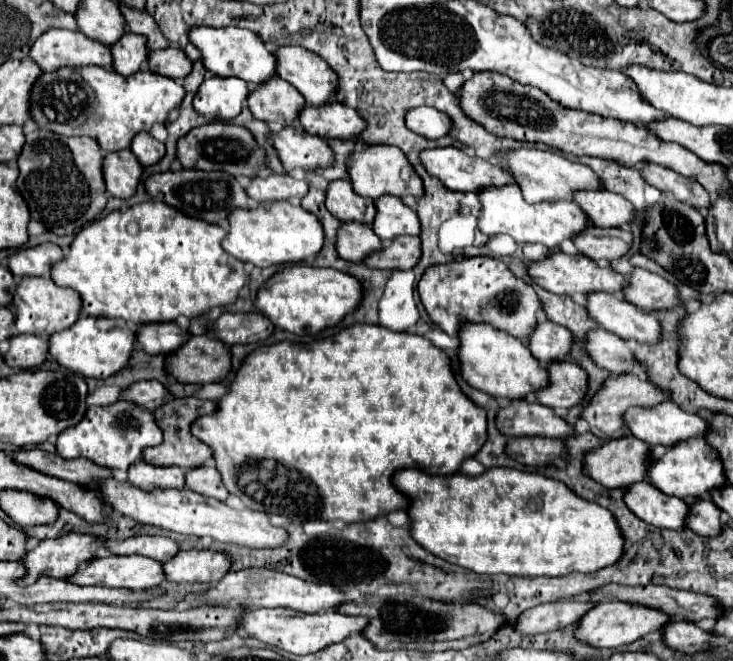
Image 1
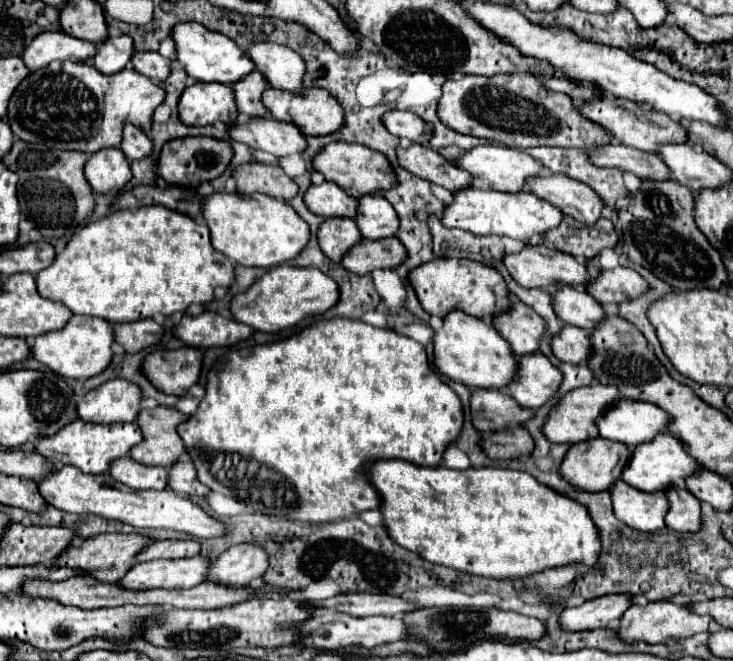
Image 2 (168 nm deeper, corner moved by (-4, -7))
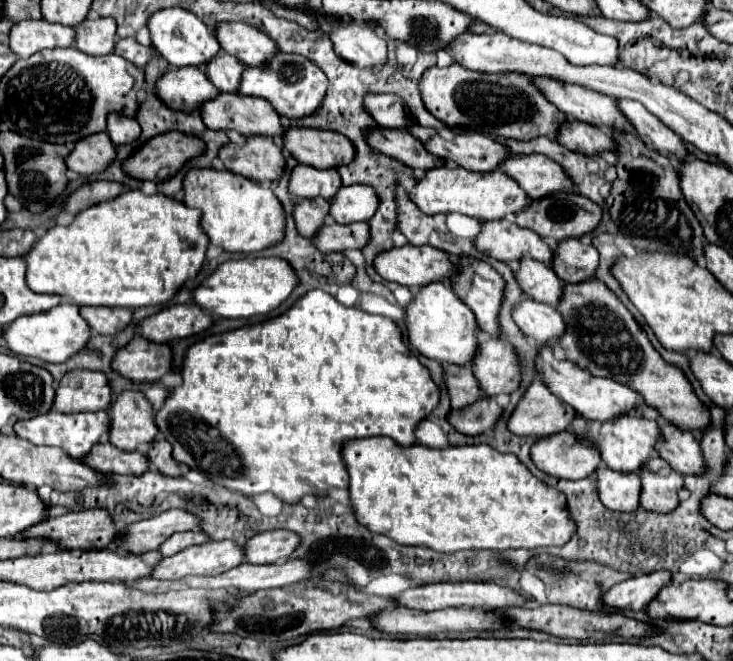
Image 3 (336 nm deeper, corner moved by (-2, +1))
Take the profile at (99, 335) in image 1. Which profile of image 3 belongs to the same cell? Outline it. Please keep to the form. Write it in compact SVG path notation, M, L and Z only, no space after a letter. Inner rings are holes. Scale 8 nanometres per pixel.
M62 303L52 307L50 311L18 317L10 325L2 329L2 337L6 339L6 345L12 353L22 357L36 357L48 363L64 363L68 357L78 353L86 347L92 333L88 333L88 325L80 321L80 313L76 313L78 305Z

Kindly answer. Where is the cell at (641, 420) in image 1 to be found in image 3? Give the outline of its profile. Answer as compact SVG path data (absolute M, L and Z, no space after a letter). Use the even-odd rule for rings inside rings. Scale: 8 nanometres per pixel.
M546 343L538 349L534 367L542 375L542 381L548 385L548 389L556 397L560 397L566 405L574 407L586 419L596 419L596 421L612 419L612 417L628 413L630 409L634 409L636 405L642 403L640 393L636 393L634 389L628 389L626 385L620 385L618 381L612 381L606 377L594 377L586 369L578 367L576 363L572 363L568 359L556 359L552 343Z

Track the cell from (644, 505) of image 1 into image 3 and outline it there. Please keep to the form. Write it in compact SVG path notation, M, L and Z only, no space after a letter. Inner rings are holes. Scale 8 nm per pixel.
M604 463L596 467L596 485L600 501L612 511L636 511L640 497L638 473L620 473L608 469Z

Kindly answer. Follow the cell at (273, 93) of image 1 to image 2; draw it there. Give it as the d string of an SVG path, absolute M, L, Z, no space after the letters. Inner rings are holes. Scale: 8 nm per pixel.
M260 71L250 73L250 77L242 79L242 85L234 85L238 97L238 111L250 117L264 117L268 109L262 103L262 93L270 89L270 83Z

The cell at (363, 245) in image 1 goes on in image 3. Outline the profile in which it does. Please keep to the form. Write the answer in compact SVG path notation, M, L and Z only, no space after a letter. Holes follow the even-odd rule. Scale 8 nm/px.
M314 197L314 199L302 199L300 203L296 203L292 217L296 221L296 229L302 237L312 239L316 235L316 229L320 229L320 225L324 225L324 219L328 215L328 201L324 201L322 197Z

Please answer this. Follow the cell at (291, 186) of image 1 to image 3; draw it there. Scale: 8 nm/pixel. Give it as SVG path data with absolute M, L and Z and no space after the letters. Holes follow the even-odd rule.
M268 135L246 137L244 145L226 143L218 149L224 169L248 177L252 181L276 181L284 173L282 149Z

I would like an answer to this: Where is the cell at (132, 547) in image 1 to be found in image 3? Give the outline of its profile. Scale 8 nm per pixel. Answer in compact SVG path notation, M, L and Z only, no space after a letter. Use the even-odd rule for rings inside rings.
M186 531L186 533L174 533L168 541L164 541L164 545L160 545L160 551L164 553L164 557L170 557L174 553L180 553L186 547L192 545L202 545L208 543L210 537L202 531Z

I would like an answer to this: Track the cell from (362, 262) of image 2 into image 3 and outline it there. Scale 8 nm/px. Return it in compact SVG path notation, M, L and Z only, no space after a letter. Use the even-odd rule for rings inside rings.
M326 223L312 237L312 243L322 253L344 251L344 249L362 249L368 243L368 225L366 223Z

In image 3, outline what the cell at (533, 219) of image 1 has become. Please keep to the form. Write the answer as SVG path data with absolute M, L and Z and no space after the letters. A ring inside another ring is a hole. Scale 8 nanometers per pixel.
M434 167L426 171L424 179L420 179L410 193L410 199L420 207L420 211L428 215L436 213L462 213L476 217L480 221L494 221L504 219L506 215L514 215L520 209L528 207L528 201L532 201L512 177L506 177L506 173L500 173L500 169L492 173L474 173L464 167Z

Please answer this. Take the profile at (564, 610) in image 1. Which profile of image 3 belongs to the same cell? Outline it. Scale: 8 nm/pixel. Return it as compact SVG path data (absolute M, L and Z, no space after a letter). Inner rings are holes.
M652 571L638 577L632 577L628 581L622 581L620 585L614 585L608 593L604 593L604 603L614 609L628 609L628 611L640 611L644 609L652 599L658 597L660 589L670 585L672 573Z

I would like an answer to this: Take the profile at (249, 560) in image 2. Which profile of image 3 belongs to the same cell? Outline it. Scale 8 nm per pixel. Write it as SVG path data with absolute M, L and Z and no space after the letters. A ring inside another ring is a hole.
M286 529L264 531L248 539L246 561L248 563L280 563L286 561L300 545L300 537Z

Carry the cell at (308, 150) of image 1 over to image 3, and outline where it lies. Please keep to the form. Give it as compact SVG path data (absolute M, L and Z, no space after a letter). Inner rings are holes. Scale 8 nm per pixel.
M218 93L218 97L200 103L200 117L206 127L210 129L234 129L242 135L282 135L284 127L280 123L280 115L274 113L274 109L268 105L268 101L260 97L248 97L240 93Z

